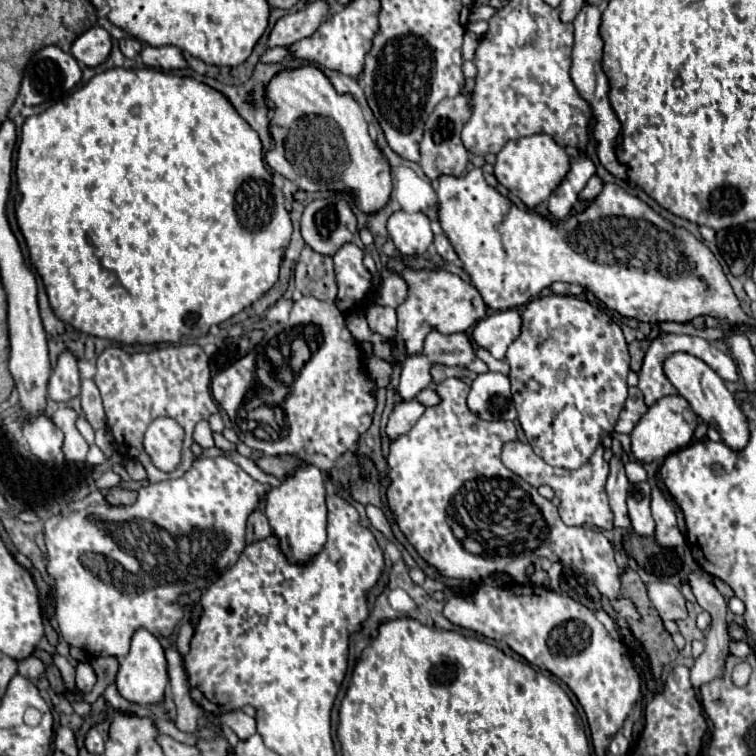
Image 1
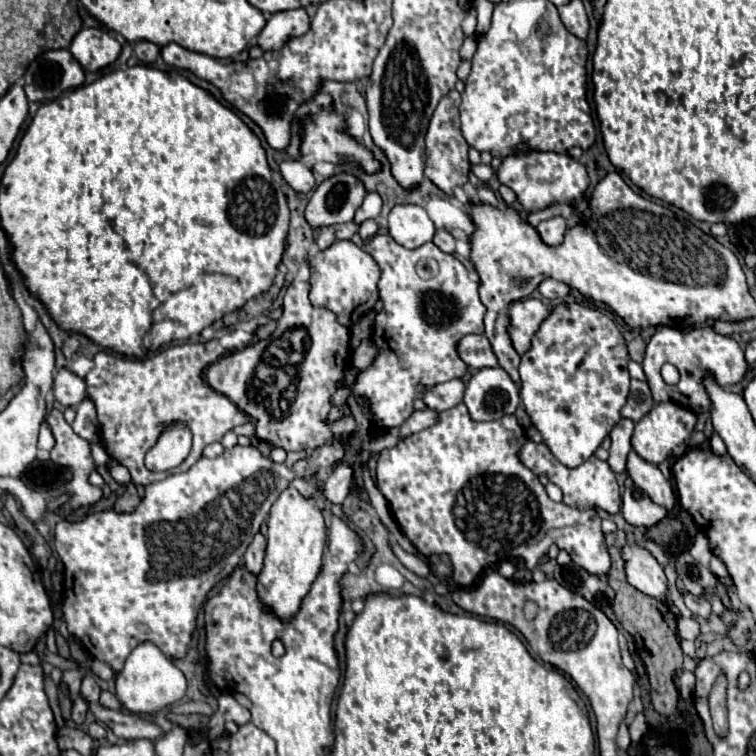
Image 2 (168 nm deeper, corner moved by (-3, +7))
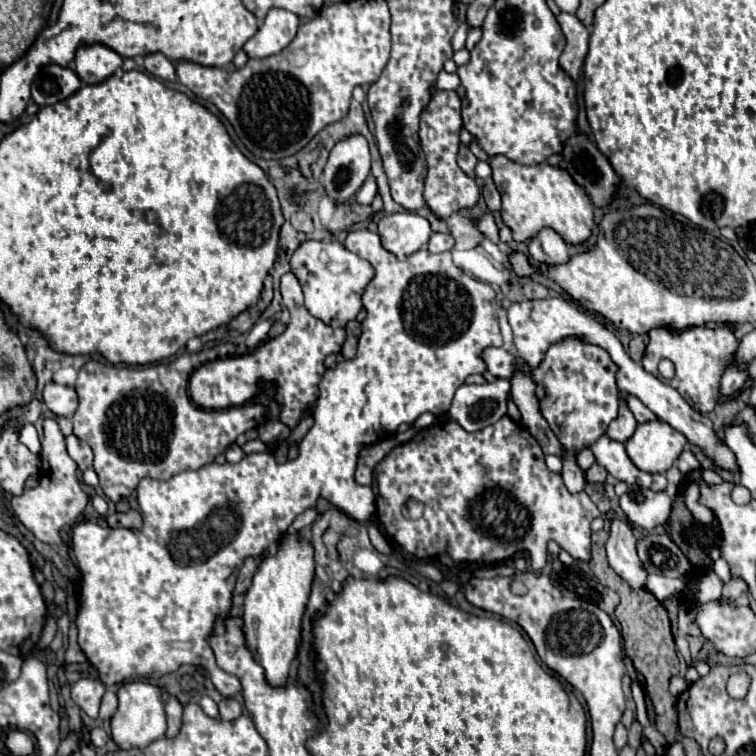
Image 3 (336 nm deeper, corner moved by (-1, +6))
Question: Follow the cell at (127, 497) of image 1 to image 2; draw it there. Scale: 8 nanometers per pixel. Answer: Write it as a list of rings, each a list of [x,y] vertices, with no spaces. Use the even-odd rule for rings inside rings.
[[[130,484],[130,486],[126,488],[126,492],[116,500],[114,510],[116,510],[116,512],[134,512],[138,504],[140,504],[140,496],[138,496],[134,484]]]

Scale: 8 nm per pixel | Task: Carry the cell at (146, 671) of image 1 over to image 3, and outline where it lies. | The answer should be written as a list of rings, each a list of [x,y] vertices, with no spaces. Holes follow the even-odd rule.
[[[126,681],[118,689],[118,711],[112,717],[112,739],[122,749],[146,747],[156,739],[162,739],[166,731],[166,713],[162,703],[162,687],[150,681]]]

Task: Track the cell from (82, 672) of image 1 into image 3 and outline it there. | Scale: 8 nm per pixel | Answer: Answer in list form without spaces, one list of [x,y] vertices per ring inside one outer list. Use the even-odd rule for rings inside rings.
[[[80,679],[72,685],[72,701],[92,719],[98,717],[100,699],[104,695],[106,687],[100,679]]]

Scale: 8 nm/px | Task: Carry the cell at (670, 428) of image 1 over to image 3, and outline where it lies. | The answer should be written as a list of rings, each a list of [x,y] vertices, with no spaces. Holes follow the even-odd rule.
[[[656,419],[636,427],[634,435],[626,441],[626,453],[638,469],[646,473],[666,473],[684,445],[688,445],[688,439],[680,431]]]

